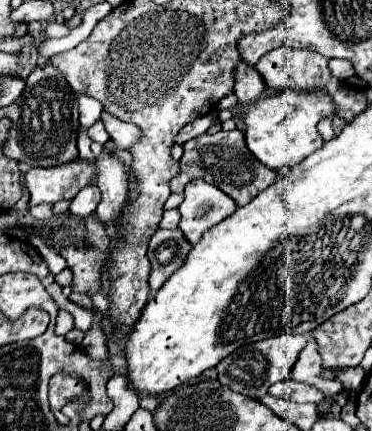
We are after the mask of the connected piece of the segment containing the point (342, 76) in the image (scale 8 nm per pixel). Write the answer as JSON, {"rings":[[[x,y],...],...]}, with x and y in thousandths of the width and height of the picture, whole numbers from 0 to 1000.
{"rings":[[[887,139],[882,153],[887,153],[887,167],[898,172],[898,181],[909,181],[909,186],[930,186],[952,172],[946,148],[930,139]]]}

